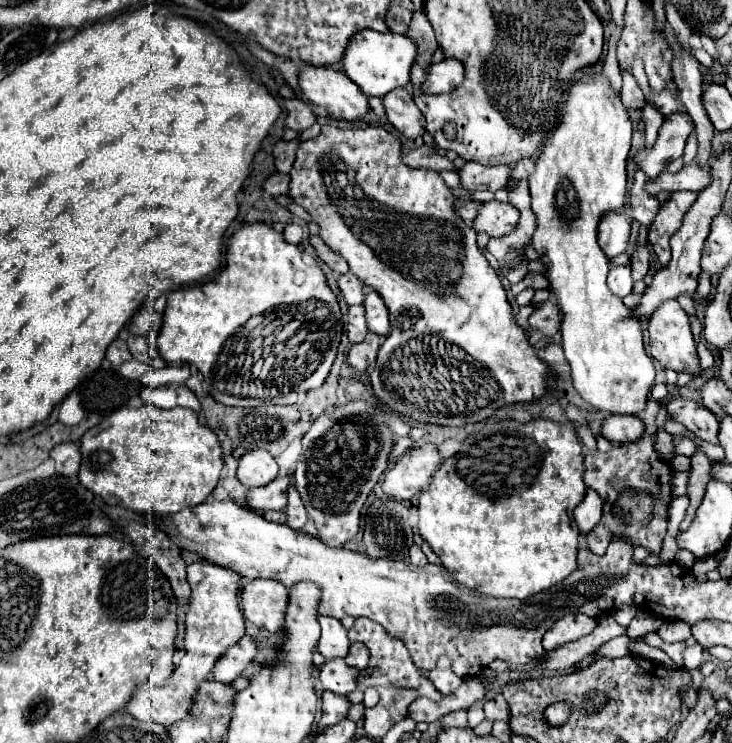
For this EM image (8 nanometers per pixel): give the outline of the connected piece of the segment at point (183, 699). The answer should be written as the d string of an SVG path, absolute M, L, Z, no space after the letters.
M199 560L187 566L187 582L191 586L191 600L185 620L185 656L163 686L155 686L149 682L139 684L131 700L121 708L121 712L139 722L157 722L169 726L179 718L187 718L187 706L191 706L191 698L195 696L199 682L207 680L215 662L219 660L219 654L235 646L235 642L245 636L245 618L237 600L241 586L241 576L237 572L221 568L207 560Z

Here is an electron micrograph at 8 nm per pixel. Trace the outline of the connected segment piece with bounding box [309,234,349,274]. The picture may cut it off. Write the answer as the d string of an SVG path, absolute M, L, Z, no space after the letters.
M311 234L311 236L309 236L309 242L311 242L311 246L315 248L319 260L323 260L331 270L335 270L335 272L339 272L339 274L343 274L343 272L349 270L347 262L345 262L339 254L335 254L333 250L329 250L329 246L325 246L325 242L323 242L319 236Z

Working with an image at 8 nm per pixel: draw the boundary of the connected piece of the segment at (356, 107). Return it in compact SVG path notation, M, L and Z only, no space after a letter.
M309 64L303 66L299 70L299 88L305 98L313 98L313 104L325 108L331 114L331 118L335 118L335 120L353 122L369 112L367 98L359 90L359 86L355 86L355 82L351 82L343 72L339 72L335 68L329 68L329 66L317 68L317 66L309 66Z

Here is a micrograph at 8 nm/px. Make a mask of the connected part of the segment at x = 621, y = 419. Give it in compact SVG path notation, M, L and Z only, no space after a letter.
M605 416L603 424L601 424L601 436L607 438L609 442L619 442L619 444L625 444L625 442L635 442L643 436L645 432L645 426L643 422L635 416Z

